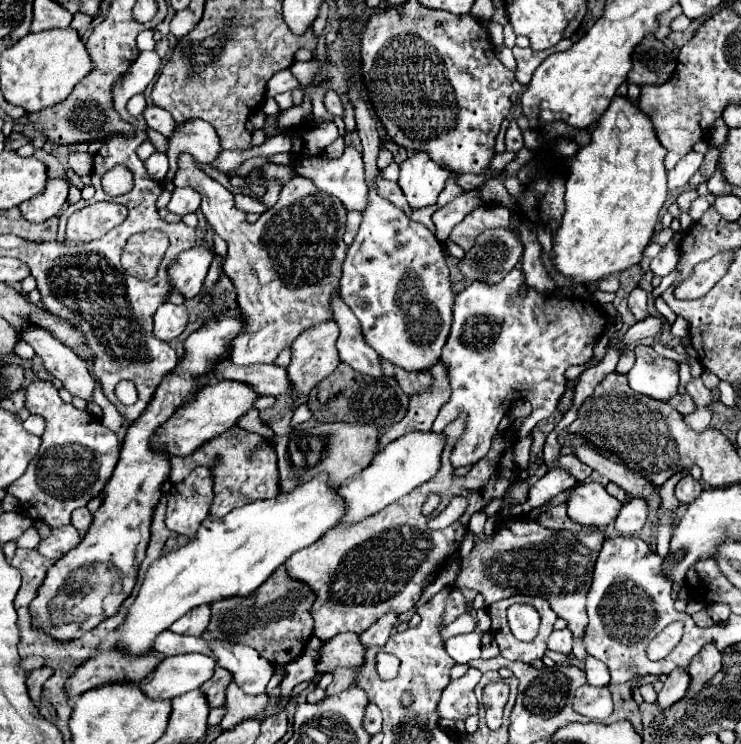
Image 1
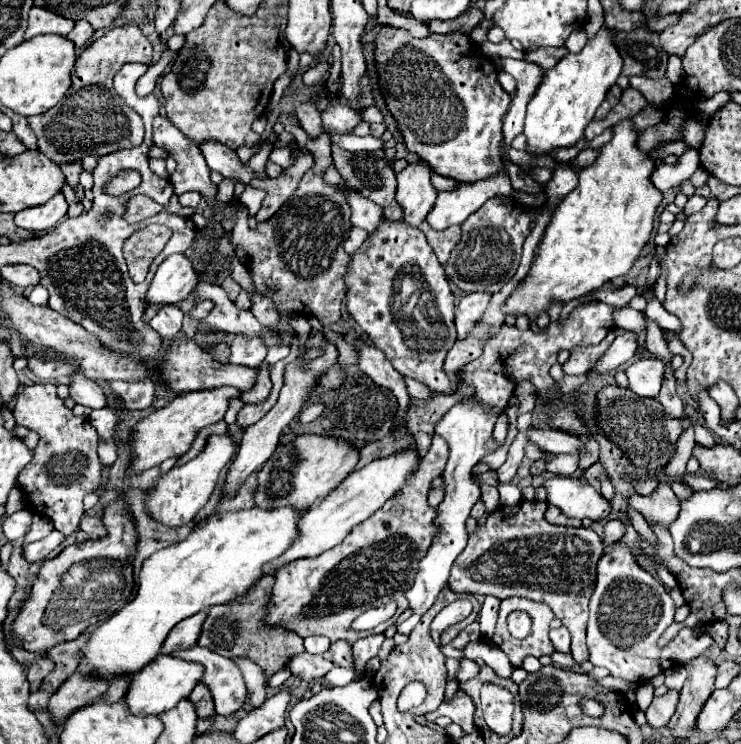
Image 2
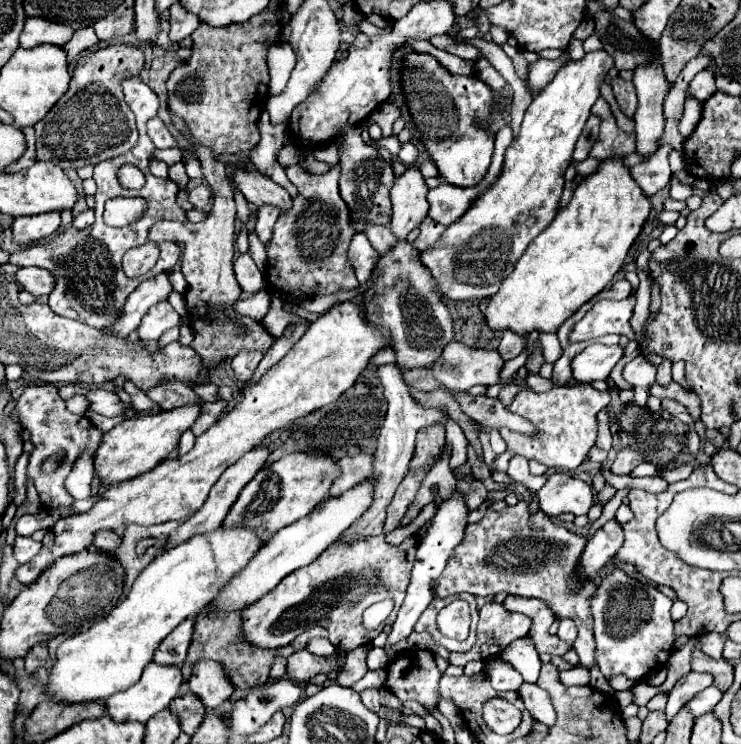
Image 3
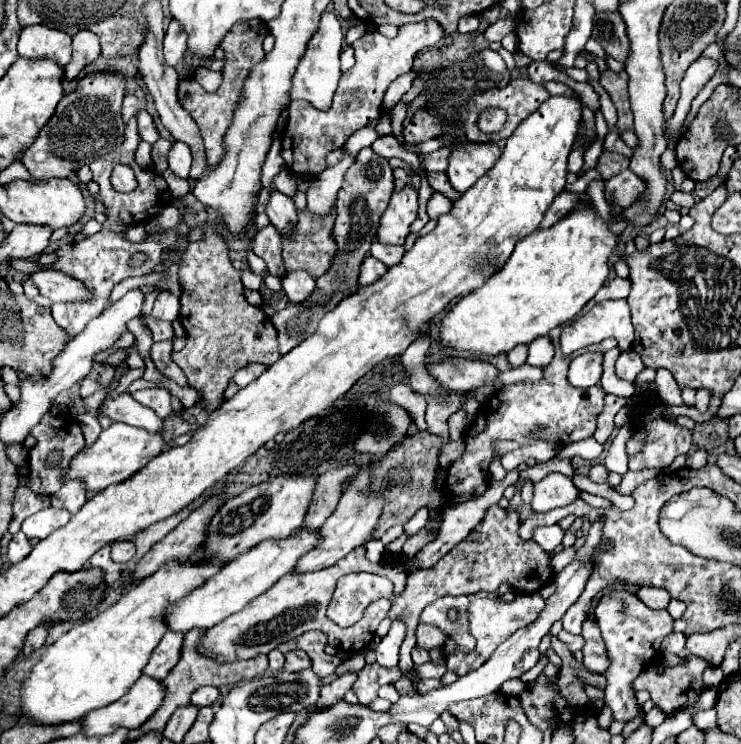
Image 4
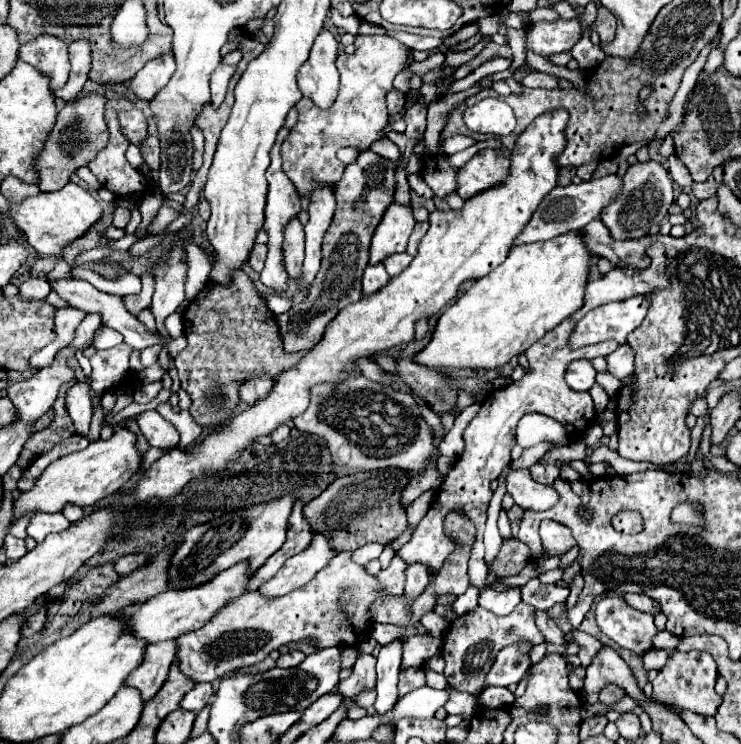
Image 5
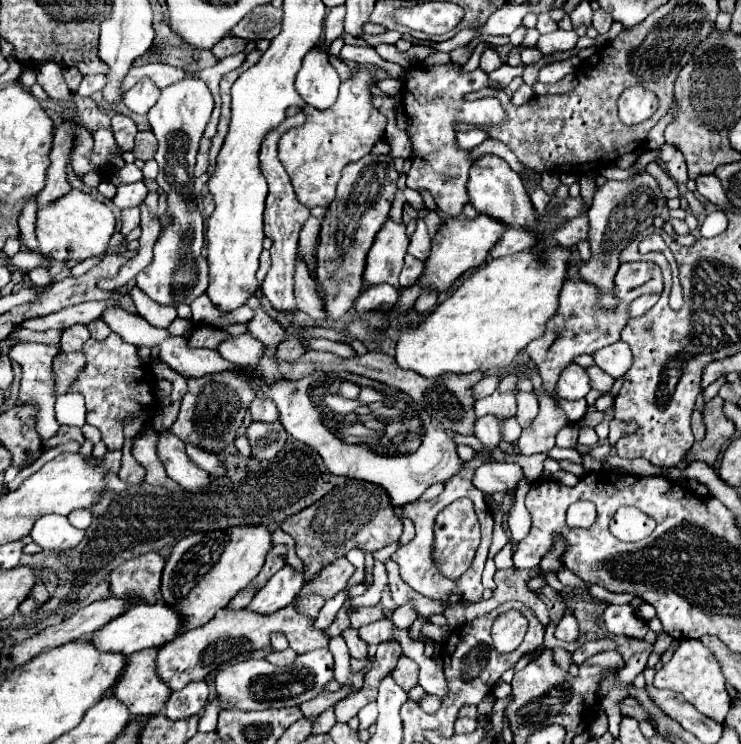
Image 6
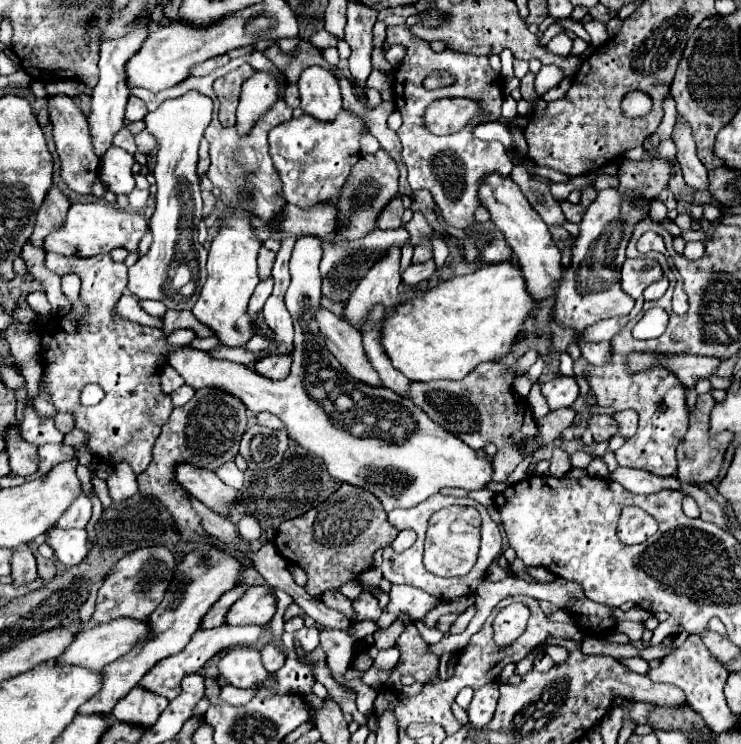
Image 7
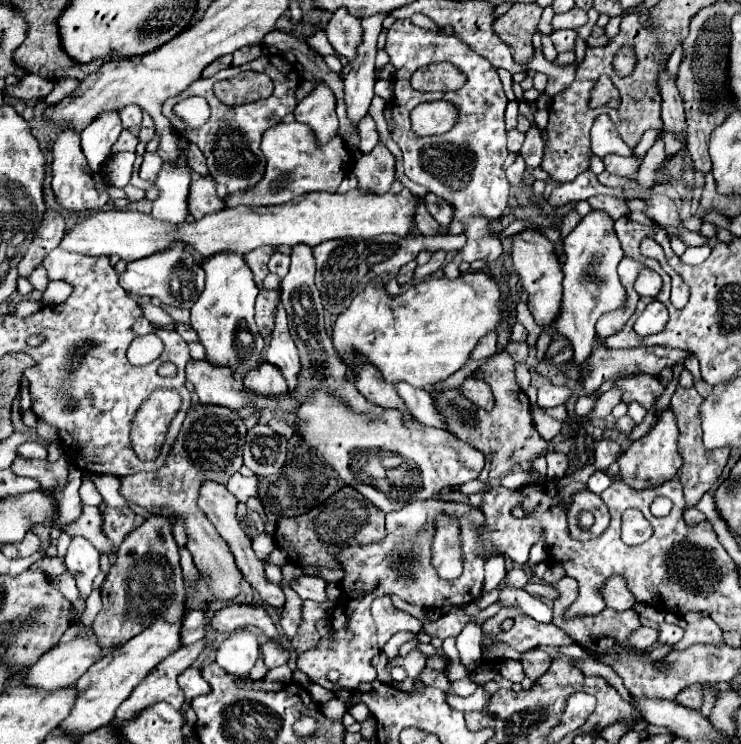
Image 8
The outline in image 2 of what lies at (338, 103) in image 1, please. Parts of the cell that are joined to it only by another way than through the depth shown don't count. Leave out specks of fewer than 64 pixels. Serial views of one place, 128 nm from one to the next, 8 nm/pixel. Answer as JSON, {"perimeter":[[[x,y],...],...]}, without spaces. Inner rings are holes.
{"perimeter":[[[328,108],[328,112],[322,114],[322,126],[328,132],[330,138],[336,134],[350,134],[358,124],[362,122],[362,116],[350,108]]]}

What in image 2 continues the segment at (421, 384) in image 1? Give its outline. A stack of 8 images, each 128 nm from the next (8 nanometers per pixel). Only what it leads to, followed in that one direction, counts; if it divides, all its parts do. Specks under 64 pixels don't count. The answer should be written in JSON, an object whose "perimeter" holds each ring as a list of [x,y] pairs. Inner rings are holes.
{"perimeter":[[[460,383],[458,390],[450,396],[432,392],[430,402],[414,402],[414,406],[408,412],[408,428],[414,434],[416,452],[420,454],[420,458],[428,452],[432,436],[434,436],[434,426],[444,416],[444,412],[448,412],[448,408],[452,408],[456,402],[461,402],[473,394],[473,387]]]}

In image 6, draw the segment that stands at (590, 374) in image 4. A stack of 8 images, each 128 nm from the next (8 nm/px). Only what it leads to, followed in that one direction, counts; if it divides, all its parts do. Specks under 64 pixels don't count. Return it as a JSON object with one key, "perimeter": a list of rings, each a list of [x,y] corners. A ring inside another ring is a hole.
{"perimeter":[[[570,364],[568,368],[564,368],[554,392],[562,400],[584,398],[590,392],[590,380],[588,380],[586,370],[578,364]]]}

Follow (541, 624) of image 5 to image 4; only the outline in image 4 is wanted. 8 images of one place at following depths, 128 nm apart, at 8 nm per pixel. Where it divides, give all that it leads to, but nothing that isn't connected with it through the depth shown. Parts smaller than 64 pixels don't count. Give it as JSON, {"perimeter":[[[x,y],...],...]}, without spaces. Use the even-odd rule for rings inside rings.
{"perimeter":[[[552,636],[552,648],[562,658],[562,674],[558,680],[560,695],[566,699],[568,704],[576,707],[584,707],[588,703],[588,696],[584,690],[584,684],[596,686],[598,690],[606,688],[606,678],[602,674],[584,672],[584,666],[574,660],[566,644],[562,644],[556,636]]]}

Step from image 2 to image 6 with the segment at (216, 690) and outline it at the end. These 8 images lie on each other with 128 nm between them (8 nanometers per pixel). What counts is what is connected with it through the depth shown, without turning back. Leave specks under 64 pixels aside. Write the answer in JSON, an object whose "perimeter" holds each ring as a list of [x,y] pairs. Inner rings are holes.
{"perimeter":[[[204,680],[200,682],[190,682],[182,690],[172,692],[170,700],[166,702],[164,714],[170,720],[182,720],[190,718],[194,714],[200,714],[208,702],[208,686]]]}

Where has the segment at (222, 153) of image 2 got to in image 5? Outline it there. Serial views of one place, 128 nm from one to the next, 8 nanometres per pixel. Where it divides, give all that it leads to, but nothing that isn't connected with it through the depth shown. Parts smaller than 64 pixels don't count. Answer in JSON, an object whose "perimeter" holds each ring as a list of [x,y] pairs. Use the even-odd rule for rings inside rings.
{"perimeter":[[[292,220],[284,232],[284,262],[290,280],[298,280],[304,262],[304,226],[300,220]]]}

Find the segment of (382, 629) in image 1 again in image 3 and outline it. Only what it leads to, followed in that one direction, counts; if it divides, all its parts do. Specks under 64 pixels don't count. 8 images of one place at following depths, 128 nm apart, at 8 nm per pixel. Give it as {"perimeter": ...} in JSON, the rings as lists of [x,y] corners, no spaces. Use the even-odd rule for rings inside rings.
{"perimeter":[[[368,646],[352,650],[348,654],[346,664],[342,666],[342,670],[336,672],[334,682],[340,684],[340,686],[352,686],[354,682],[358,682],[368,672],[368,668],[366,668],[366,654],[368,654]]]}

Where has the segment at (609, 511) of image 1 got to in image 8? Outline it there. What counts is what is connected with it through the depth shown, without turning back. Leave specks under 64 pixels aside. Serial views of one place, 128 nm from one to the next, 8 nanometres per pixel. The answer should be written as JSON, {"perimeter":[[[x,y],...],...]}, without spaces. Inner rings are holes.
{"perimeter":[[[304,244],[292,248],[290,270],[282,280],[282,306],[288,314],[292,340],[296,344],[308,344],[308,356],[302,360],[302,376],[296,394],[286,394],[284,400],[258,400],[256,406],[264,410],[290,412],[298,422],[304,442],[316,448],[348,486],[362,492],[384,512],[400,510],[410,500],[426,500],[438,496],[442,488],[478,478],[484,468],[484,454],[476,452],[476,448],[464,444],[454,434],[440,432],[438,428],[424,428],[422,424],[416,424],[416,420],[402,424],[400,412],[388,412],[384,408],[376,408],[376,404],[366,404],[364,396],[362,414],[356,414],[350,408],[344,394],[352,384],[346,382],[346,366],[336,356],[332,340],[326,334],[324,308],[314,286],[314,272],[316,266],[312,260],[312,248]],[[190,360],[186,366],[186,380],[194,384],[200,404],[206,406],[216,404],[236,410],[252,396],[244,392],[242,380],[232,380],[226,368],[212,368],[206,360]],[[318,412],[322,412],[322,418],[318,418]],[[370,452],[392,452],[402,456],[408,472],[404,472],[402,478],[388,478],[388,474],[384,474],[384,478],[370,476],[370,482],[362,482],[362,456]],[[384,480],[390,484],[384,484]]]}

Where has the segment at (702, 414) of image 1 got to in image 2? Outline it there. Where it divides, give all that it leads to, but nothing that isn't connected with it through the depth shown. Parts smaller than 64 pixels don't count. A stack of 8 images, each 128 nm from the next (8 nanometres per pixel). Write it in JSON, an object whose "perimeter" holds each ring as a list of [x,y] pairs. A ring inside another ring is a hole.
{"perimeter":[[[693,425],[695,433],[695,441],[697,444],[704,447],[712,447],[716,444],[716,441],[710,431],[700,425]]]}

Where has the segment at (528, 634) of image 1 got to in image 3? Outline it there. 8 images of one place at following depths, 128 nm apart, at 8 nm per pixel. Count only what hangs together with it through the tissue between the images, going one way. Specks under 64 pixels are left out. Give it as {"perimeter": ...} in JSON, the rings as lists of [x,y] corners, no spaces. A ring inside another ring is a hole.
{"perimeter":[[[486,602],[480,608],[480,622],[478,622],[478,644],[466,652],[450,652],[448,662],[454,666],[466,666],[470,660],[484,660],[488,650],[496,656],[508,642],[516,640],[518,636],[526,636],[530,630],[532,620],[526,614],[508,612],[504,604]]]}

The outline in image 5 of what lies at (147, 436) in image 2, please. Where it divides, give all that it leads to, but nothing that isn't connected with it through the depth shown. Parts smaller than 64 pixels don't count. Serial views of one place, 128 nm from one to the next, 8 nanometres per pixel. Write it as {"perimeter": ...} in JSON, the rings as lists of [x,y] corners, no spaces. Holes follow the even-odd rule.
{"perimeter":[[[116,426],[110,440],[92,442],[88,448],[52,462],[34,482],[34,486],[26,492],[20,492],[20,496],[14,500],[12,522],[28,512],[62,512],[66,504],[80,508],[96,506],[110,494],[116,494],[130,478],[134,478],[140,462],[142,456],[136,450],[136,436],[128,428]]]}

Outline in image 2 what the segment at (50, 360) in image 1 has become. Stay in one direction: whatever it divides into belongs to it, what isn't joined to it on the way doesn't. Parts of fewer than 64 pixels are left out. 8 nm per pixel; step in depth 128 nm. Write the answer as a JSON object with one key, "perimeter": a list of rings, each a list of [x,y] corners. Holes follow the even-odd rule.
{"perimeter":[[[72,374],[72,386],[70,386],[70,396],[76,404],[88,406],[92,410],[104,408],[106,406],[106,394],[100,384],[94,380],[84,378],[82,374]]]}

